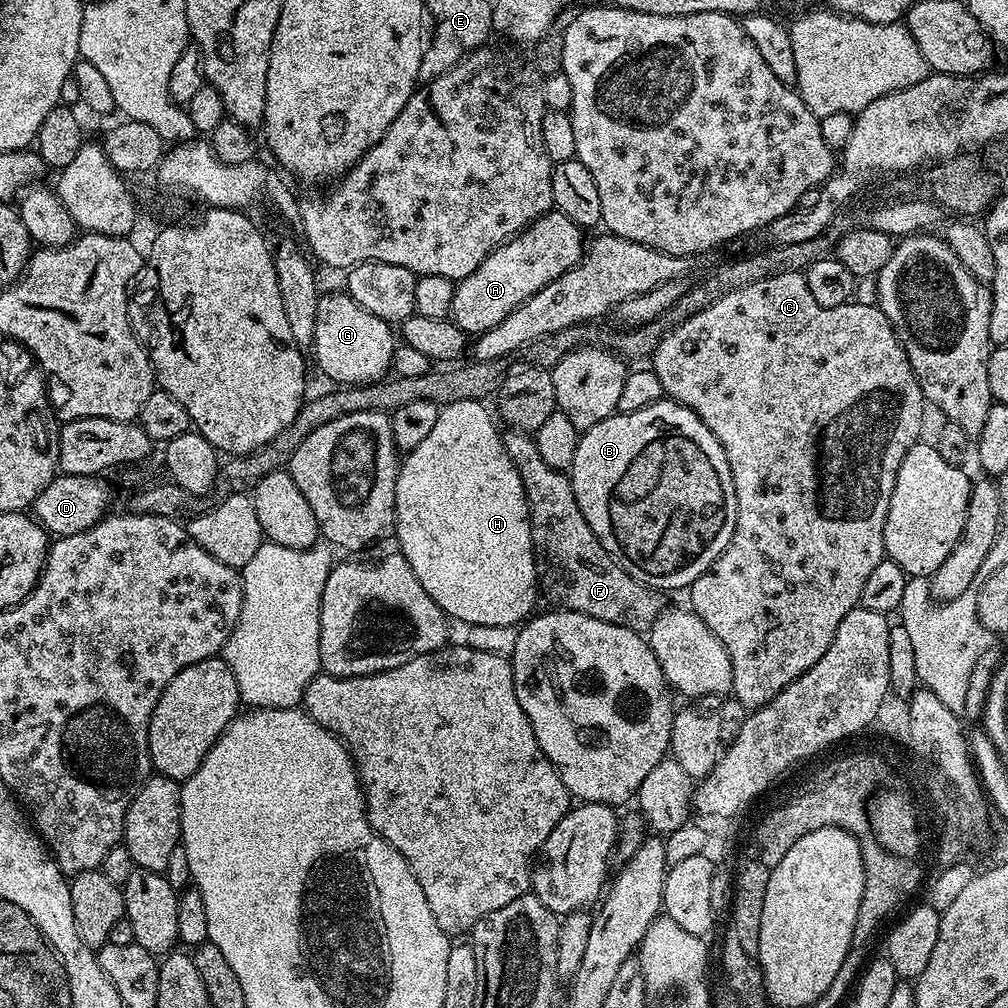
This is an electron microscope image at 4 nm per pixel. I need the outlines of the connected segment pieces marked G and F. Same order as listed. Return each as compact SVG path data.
M347 291L332 292L321 295L318 302L318 322L314 322L314 342L312 343L311 355L316 355L316 364L329 376L336 380L337 385L351 386L353 384L370 384L373 381L381 381L389 375L392 367L392 355L398 343L394 335L393 325L387 324L382 318L374 318L370 310L362 310L354 298L348 296Z
M508 430L503 433L503 437L506 454L510 454L510 462L514 462L514 470L518 470L524 493L528 496L532 551L536 554L536 578L543 599L545 596L552 603L549 605L566 612L590 614L590 618L614 622L614 626L626 626L641 634L647 633L654 626L658 614L666 607L665 593L626 574L626 570L622 570L616 559L600 545L594 530L590 530L586 518L582 518L582 510L578 510L571 479L561 469L549 466L543 461L542 454L538 454L535 435Z

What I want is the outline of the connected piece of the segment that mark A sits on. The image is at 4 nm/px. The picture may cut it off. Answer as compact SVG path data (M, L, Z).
M553 210L540 216L517 236L497 246L474 274L456 284L450 319L469 334L490 331L502 318L522 306L522 302L542 290L542 286L580 261L586 247L584 236L582 229L566 218L566 214Z

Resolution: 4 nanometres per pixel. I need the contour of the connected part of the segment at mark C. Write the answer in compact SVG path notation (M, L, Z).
M799 272L778 274L762 278L762 282L742 286L742 290L726 294L726 298L718 298L714 306L706 306L702 314L686 318L686 322L660 339L651 354L650 367L658 374L658 382L662 382L664 396L692 408L694 414L706 422L714 438L718 438L726 454L726 462L730 462L736 495L734 534L723 554L690 585L686 595L692 612L698 614L706 626L710 626L714 638L718 638L718 642L726 646L726 654L730 654L731 695L744 704L745 709L755 710L770 703L781 690L790 686L790 682L806 674L806 670L810 670L810 666L814 666L814 662L818 662L826 650L830 650L830 642L834 642L834 634L842 618L846 618L846 614L850 614L850 610L860 604L866 578L870 578L878 562L885 560L884 527L886 514L890 510L890 498L894 494L894 482L898 478L898 466L906 453L921 439L926 401L918 378L906 358L906 350L902 350L880 307L872 302L847 302L833 308L820 306L810 292L806 276Z

